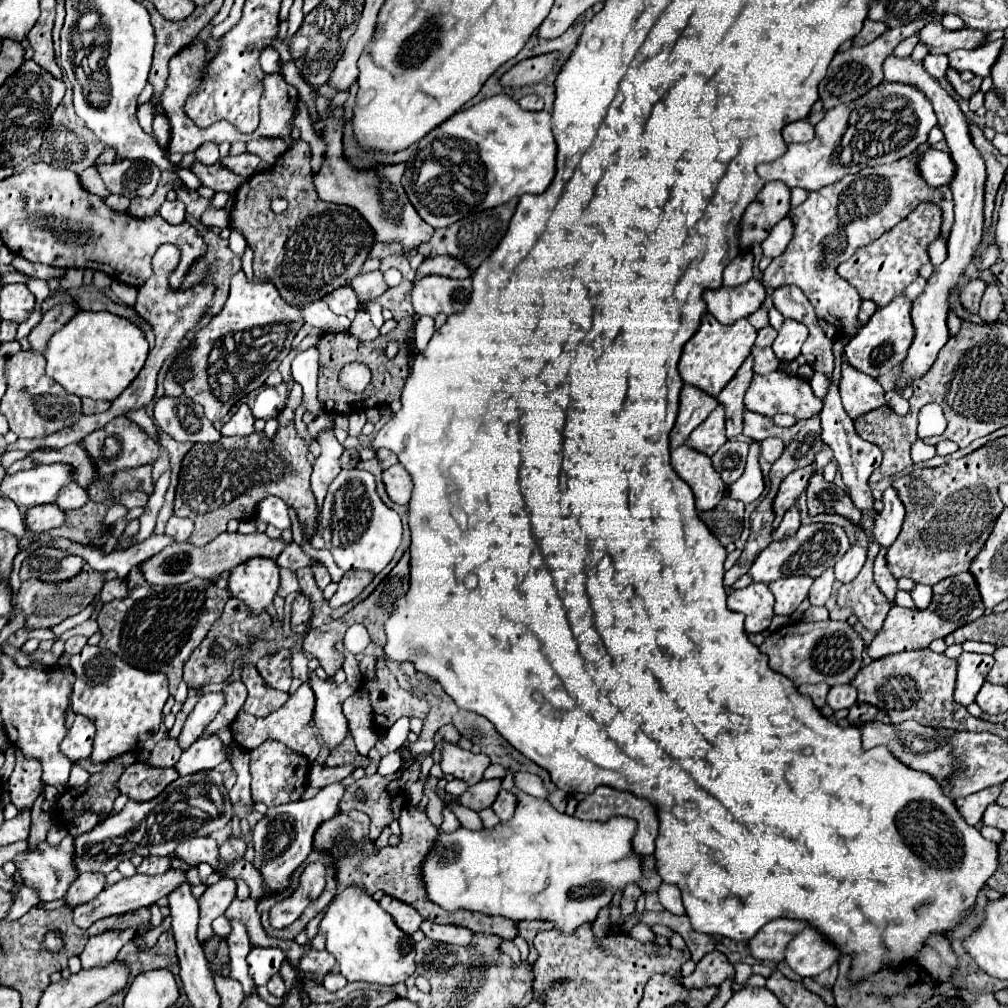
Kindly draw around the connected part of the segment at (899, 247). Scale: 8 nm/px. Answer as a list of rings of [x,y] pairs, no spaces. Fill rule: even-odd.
[[[920,204],[906,220],[896,224],[888,234],[876,242],[862,246],[850,260],[838,266],[838,274],[846,278],[860,294],[862,300],[874,300],[878,308],[902,296],[906,286],[918,278],[918,270],[928,264],[928,244],[940,234],[942,212],[936,204]]]

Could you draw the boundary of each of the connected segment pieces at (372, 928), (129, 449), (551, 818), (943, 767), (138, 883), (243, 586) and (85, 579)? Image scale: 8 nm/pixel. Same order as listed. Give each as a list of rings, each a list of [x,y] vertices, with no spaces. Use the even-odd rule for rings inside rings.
[[[348,886],[342,892],[338,892],[334,896],[334,900],[330,902],[318,932],[326,936],[326,950],[330,954],[334,954],[340,972],[348,978],[348,982],[354,980],[364,980],[364,982],[374,982],[374,984],[398,984],[404,982],[412,972],[414,972],[414,940],[412,936],[404,934],[400,928],[396,928],[396,922],[392,920],[392,916],[388,916],[388,912],[384,912],[384,908],[380,908],[380,902],[376,902],[372,896],[368,896],[368,892],[362,892],[360,886]]]
[[[118,416],[112,422],[108,422],[102,430],[94,430],[92,434],[88,434],[84,438],[84,448],[88,450],[88,454],[92,456],[94,464],[98,466],[98,472],[100,472],[100,482],[96,482],[88,488],[90,500],[104,502],[106,498],[110,498],[110,494],[104,490],[104,482],[108,480],[108,476],[122,468],[136,468],[142,464],[152,464],[158,458],[160,444],[154,442],[136,422],[132,422],[126,416]]]
[[[518,792],[518,808],[516,814],[512,816],[512,820],[508,822],[500,822],[496,828],[492,830],[478,830],[478,832],[470,832],[466,828],[458,828],[452,834],[440,834],[432,852],[428,854],[426,862],[422,864],[422,876],[426,882],[426,890],[428,890],[428,898],[432,902],[436,902],[438,906],[446,908],[446,910],[458,910],[458,908],[466,908],[466,910],[474,910],[474,912],[482,912],[482,914],[494,914],[494,916],[504,916],[510,920],[546,920],[546,922],[554,922],[554,928],[564,932],[566,936],[576,932],[576,928],[580,924],[592,924],[600,912],[600,908],[608,906],[612,902],[612,896],[618,890],[624,890],[628,884],[638,884],[644,878],[642,872],[642,856],[636,856],[636,852],[632,852],[632,836],[636,834],[636,820],[628,820],[628,816],[612,816],[612,820],[606,820],[604,824],[600,822],[586,822],[586,820],[576,820],[574,816],[562,814],[558,812],[548,800],[542,798],[534,798],[528,796],[524,792]]]
[[[906,720],[906,722],[900,722],[900,724],[872,722],[872,724],[858,724],[856,728],[862,732],[862,744],[864,744],[866,750],[884,744],[884,746],[888,746],[888,750],[898,760],[902,760],[902,764],[906,764],[914,770],[922,770],[922,772],[934,776],[938,782],[942,782],[946,776],[952,774],[954,756],[950,754],[950,746],[946,742],[946,736],[950,734],[950,730],[920,726],[914,720]]]
[[[170,868],[168,872],[164,872],[160,876],[136,874],[132,878],[122,878],[114,886],[106,886],[88,904],[76,906],[74,908],[74,924],[80,926],[80,928],[90,928],[100,918],[106,918],[106,916],[112,916],[112,914],[124,914],[124,912],[130,912],[130,910],[136,910],[136,908],[142,908],[142,906],[152,906],[156,900],[168,896],[168,892],[172,892],[172,888],[178,888],[184,882],[186,882],[186,870],[180,870],[180,868]]]
[[[252,558],[230,572],[228,590],[242,600],[252,616],[260,616],[274,604],[280,588],[280,566],[270,558]]]
[[[88,564],[84,566],[84,570],[76,578],[72,578],[64,584],[44,584],[40,580],[22,582],[20,590],[16,592],[16,604],[20,606],[20,610],[26,618],[24,630],[52,628],[52,626],[60,624],[62,620],[66,620],[68,616],[82,612],[98,596],[102,584],[104,584],[104,576],[100,572],[94,572]]]

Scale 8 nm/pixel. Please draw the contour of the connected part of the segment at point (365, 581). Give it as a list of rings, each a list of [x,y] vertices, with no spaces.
[[[348,570],[342,580],[338,582],[338,590],[336,594],[330,598],[330,606],[342,606],[348,604],[350,600],[354,600],[370,582],[372,582],[372,572],[360,572],[360,570]]]

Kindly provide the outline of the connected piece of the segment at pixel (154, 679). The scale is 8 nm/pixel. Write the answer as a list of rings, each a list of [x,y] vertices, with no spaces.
[[[86,644],[82,652],[74,654],[70,664],[76,674],[72,710],[96,722],[92,760],[106,762],[124,752],[142,750],[144,742],[158,732],[162,722],[162,708],[168,698],[168,676],[130,666],[114,652],[90,644]]]

